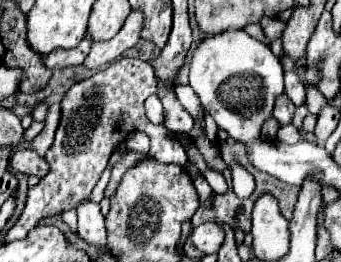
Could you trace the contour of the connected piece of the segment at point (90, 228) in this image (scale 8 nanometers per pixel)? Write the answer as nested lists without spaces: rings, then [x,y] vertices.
[[[85,200],[77,206],[77,232],[81,238],[85,238],[87,242],[99,244],[103,246],[107,242],[107,234],[105,234],[105,224],[103,224],[103,214],[99,210],[99,204]]]

